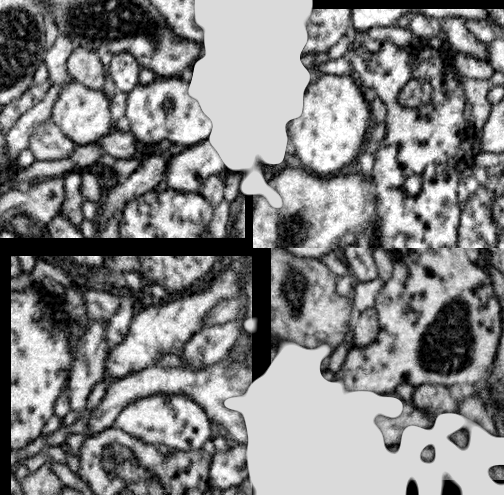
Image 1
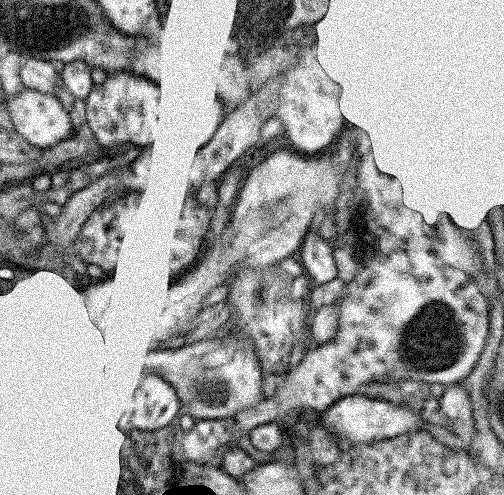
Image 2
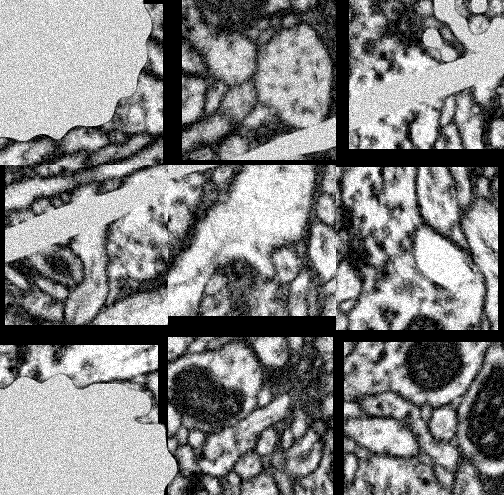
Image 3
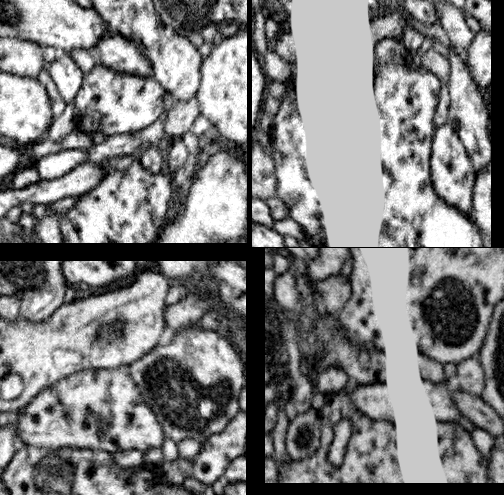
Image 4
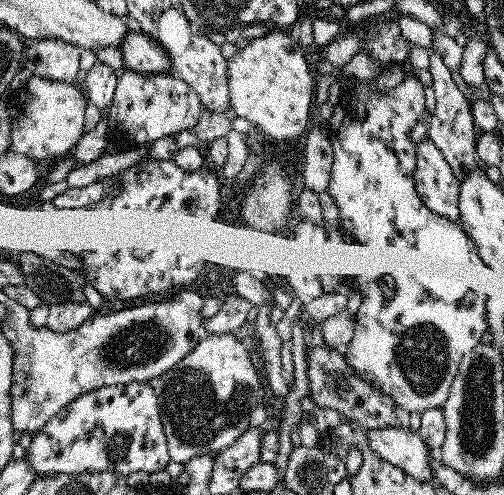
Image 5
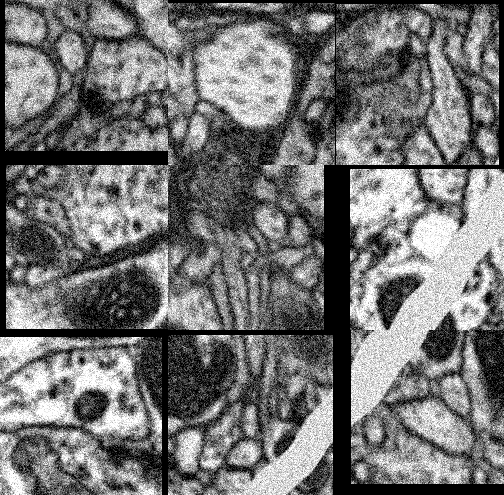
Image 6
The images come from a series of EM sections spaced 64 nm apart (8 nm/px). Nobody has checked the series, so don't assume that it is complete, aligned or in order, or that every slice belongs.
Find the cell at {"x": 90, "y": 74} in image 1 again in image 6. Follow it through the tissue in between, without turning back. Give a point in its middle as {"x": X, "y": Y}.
{"x": 14, "y": 23}

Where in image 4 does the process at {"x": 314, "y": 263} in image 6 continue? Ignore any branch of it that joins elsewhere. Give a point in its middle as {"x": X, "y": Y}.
{"x": 334, "y": 289}

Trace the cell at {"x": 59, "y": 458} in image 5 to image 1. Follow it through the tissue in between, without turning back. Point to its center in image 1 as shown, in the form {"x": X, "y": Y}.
{"x": 174, "y": 420}

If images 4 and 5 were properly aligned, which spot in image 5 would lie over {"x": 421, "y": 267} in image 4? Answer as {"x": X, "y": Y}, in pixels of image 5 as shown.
{"x": 388, "y": 316}

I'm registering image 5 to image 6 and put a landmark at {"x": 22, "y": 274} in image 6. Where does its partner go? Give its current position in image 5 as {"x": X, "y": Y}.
{"x": 43, "y": 314}

